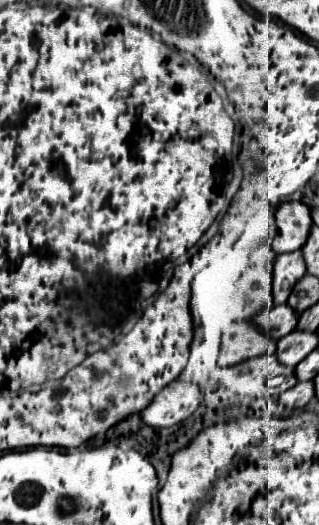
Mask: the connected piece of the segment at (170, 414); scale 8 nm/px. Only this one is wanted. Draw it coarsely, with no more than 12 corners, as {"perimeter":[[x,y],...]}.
{"perimeter":[[174,380],[142,410],[164,428],[186,420],[202,402],[194,382]]}

